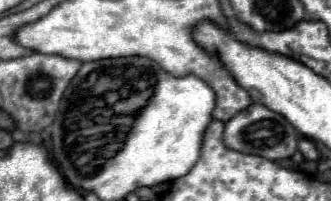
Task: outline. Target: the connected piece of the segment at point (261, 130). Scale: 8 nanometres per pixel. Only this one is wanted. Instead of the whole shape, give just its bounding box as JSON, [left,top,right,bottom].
[224,103,300,161]

